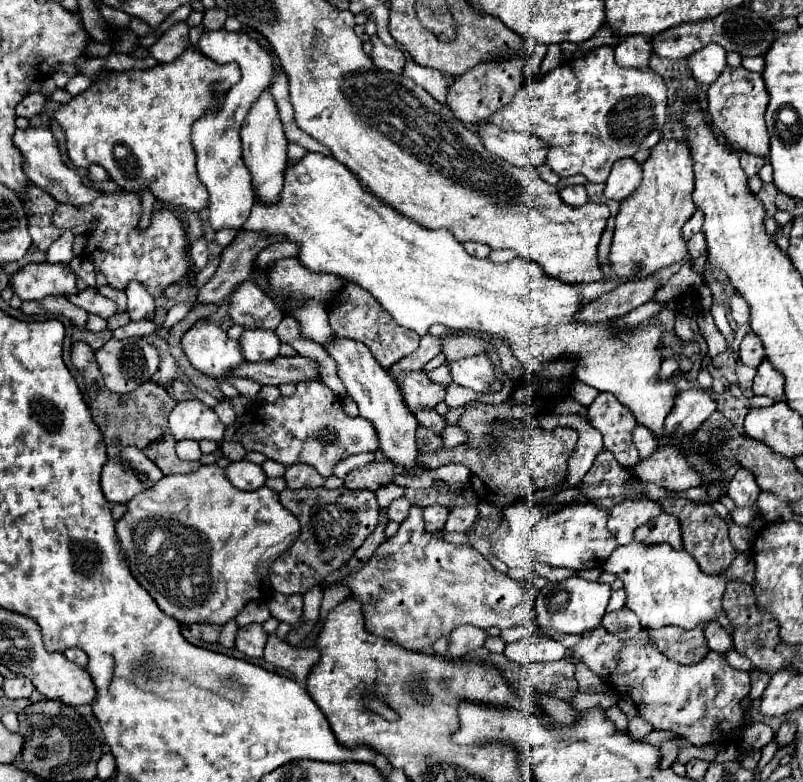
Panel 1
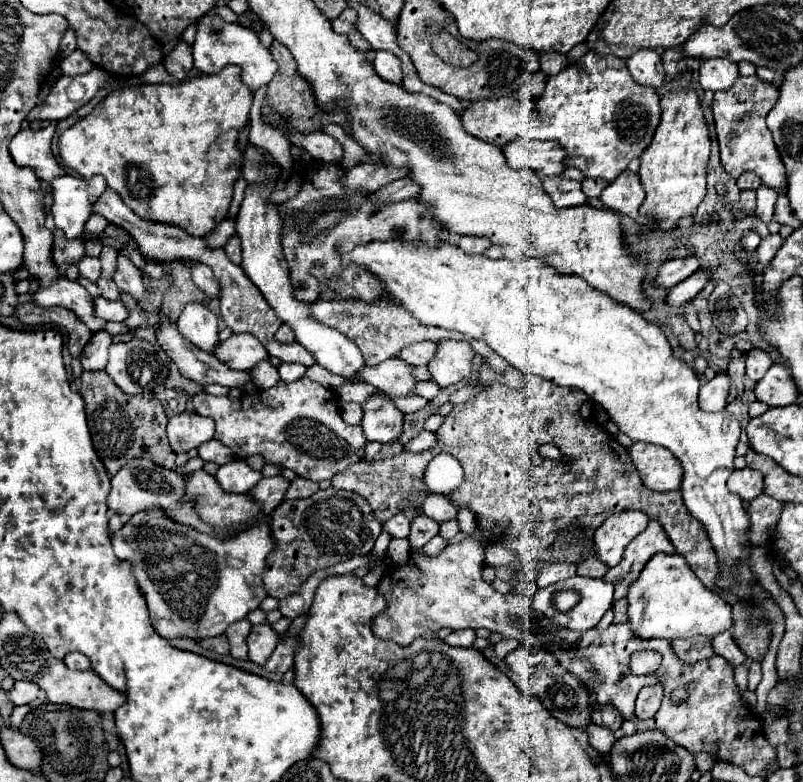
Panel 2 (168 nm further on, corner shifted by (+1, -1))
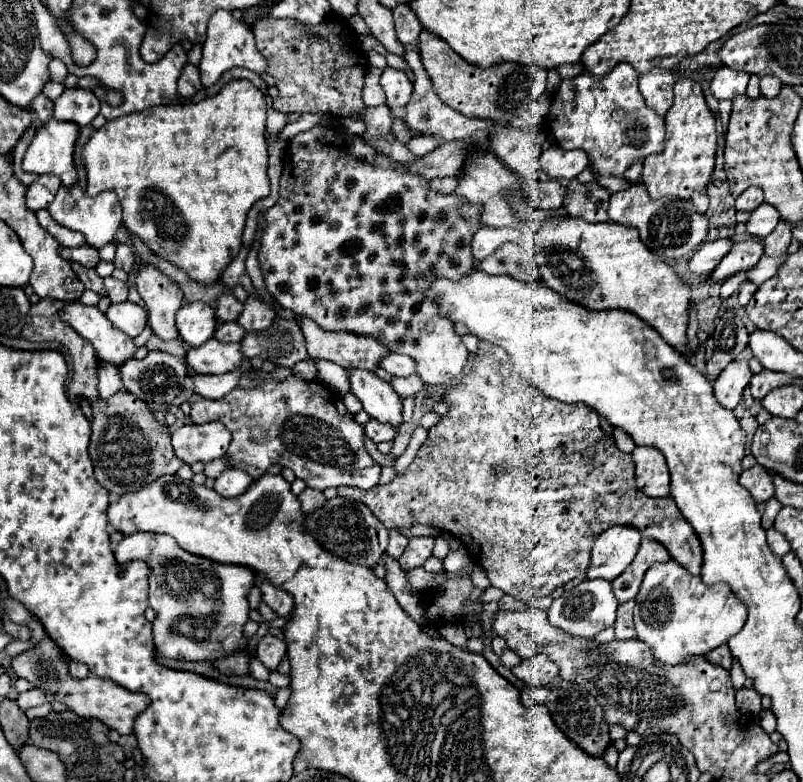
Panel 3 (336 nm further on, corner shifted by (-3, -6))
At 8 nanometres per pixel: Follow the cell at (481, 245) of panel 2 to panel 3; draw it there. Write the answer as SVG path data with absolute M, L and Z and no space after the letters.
M481 227L471 241L471 253L475 257L475 263L481 263L485 257L489 257L497 247L501 247L507 241L517 241L521 237L515 229L487 229Z

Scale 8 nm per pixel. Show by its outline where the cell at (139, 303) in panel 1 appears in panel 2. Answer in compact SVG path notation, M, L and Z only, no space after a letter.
M121 252L117 256L117 270L113 274L113 280L119 286L119 290L125 290L125 292L133 294L135 300L143 300L145 288L143 288L141 270L125 254L121 254Z

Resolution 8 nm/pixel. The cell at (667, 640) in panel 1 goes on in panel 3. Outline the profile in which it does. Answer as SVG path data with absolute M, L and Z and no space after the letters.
M721 645L719 649L713 649L711 653L707 653L707 655L703 655L709 663L715 663L715 665L721 665L723 669L731 669L731 651L729 651L729 647L727 645Z

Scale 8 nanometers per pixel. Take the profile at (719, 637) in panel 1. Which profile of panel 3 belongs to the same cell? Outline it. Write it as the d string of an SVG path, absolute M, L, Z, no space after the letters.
M733 659L733 665L731 665L731 677L733 677L733 687L735 689L739 689L739 687L743 687L743 683L745 683L745 671L743 671L743 667L739 665L739 661L737 659Z

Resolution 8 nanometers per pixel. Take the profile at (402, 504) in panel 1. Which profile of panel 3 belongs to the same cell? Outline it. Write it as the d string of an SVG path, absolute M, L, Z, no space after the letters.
M391 529L389 531L389 545L387 545L387 555L389 557L393 557L393 559L399 559L401 557L401 553L405 551L405 547L407 547L407 535L405 533L401 533L399 529Z

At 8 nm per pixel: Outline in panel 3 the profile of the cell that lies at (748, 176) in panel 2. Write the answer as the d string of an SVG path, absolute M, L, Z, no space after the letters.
M749 187L745 189L737 201L735 201L735 209L737 211L753 211L755 207L759 207L763 203L763 191L759 187Z

